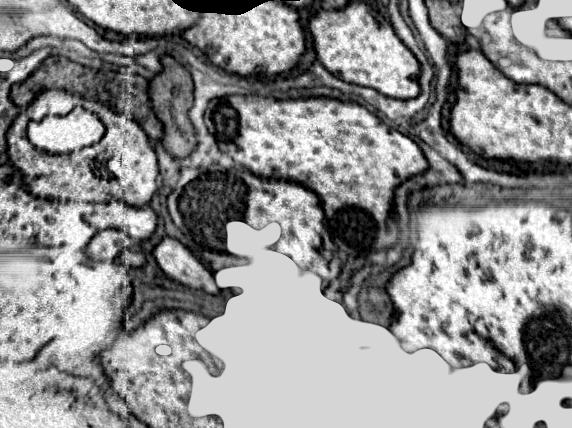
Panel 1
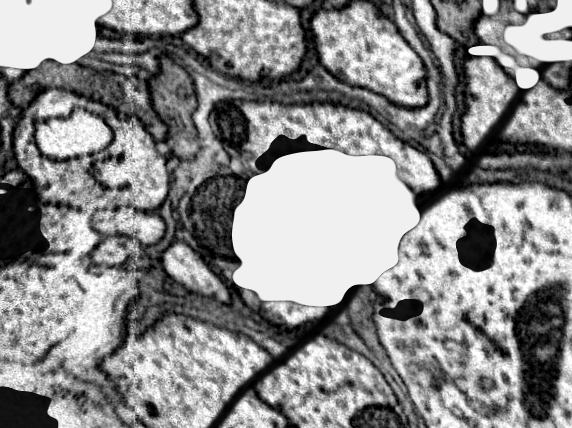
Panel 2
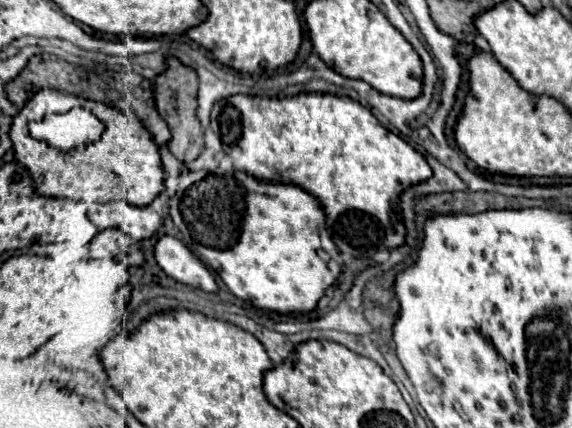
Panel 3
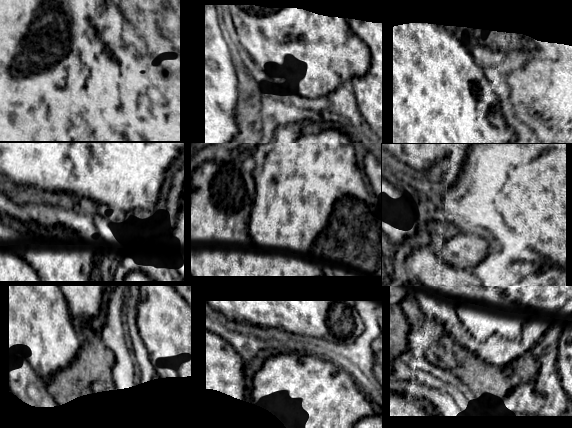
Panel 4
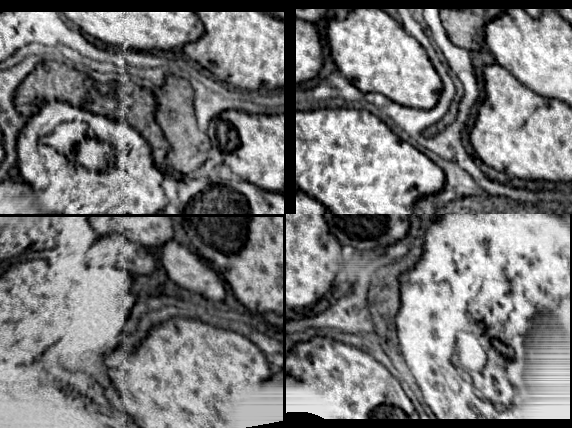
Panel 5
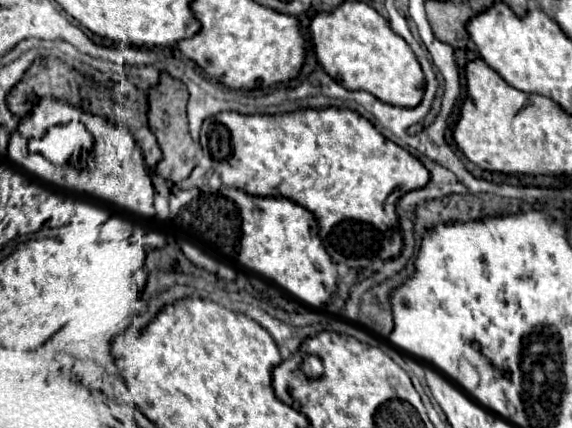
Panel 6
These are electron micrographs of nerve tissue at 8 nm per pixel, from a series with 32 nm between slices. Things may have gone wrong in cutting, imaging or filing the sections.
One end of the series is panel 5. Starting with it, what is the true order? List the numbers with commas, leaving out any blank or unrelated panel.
5, 6, 3, 1, 2, 4

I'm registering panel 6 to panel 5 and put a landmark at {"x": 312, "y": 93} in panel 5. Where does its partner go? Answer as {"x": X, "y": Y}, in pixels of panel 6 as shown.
{"x": 297, "y": 93}

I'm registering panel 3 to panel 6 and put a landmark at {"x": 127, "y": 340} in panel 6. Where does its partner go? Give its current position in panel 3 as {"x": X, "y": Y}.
{"x": 118, "y": 349}

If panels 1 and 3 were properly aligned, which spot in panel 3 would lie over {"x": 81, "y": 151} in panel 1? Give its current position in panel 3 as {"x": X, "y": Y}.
{"x": 84, "y": 150}

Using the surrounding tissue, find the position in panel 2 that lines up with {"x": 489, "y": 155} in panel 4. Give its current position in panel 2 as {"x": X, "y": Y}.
{"x": 95, "y": 341}

